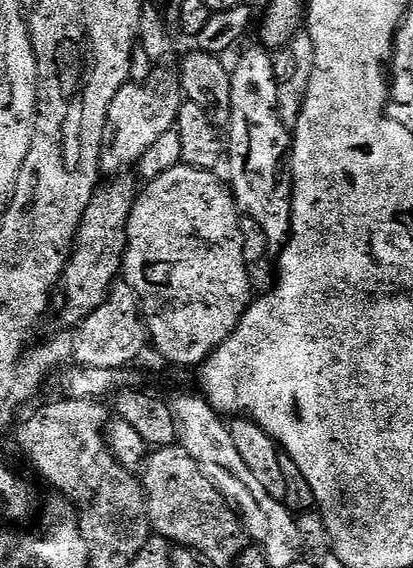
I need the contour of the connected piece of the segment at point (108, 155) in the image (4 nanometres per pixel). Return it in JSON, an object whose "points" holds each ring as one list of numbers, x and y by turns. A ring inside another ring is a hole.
{"points":[[169,66,158,67,145,84,130,82,123,85,119,94,111,98,111,106,107,110,99,154,102,173,109,178,128,173,129,166,134,167,160,135,174,129,182,103,180,75,174,69,172,72]]}

